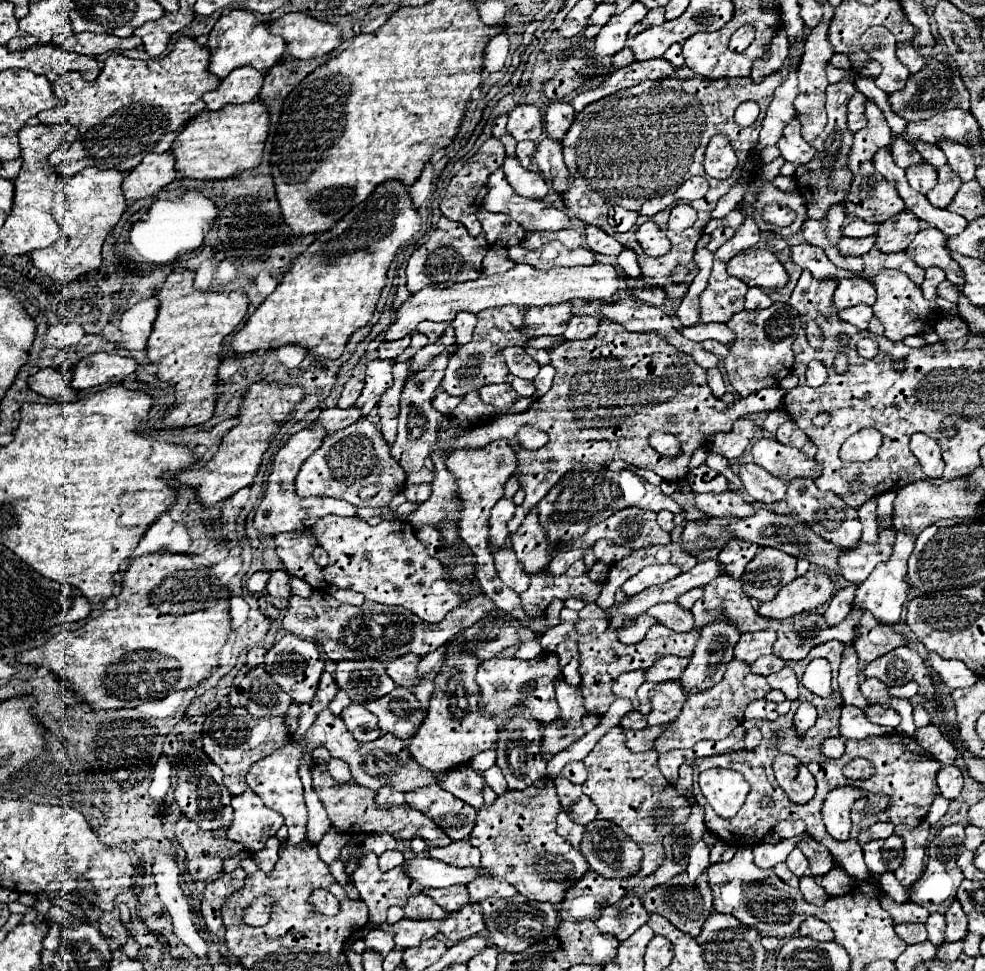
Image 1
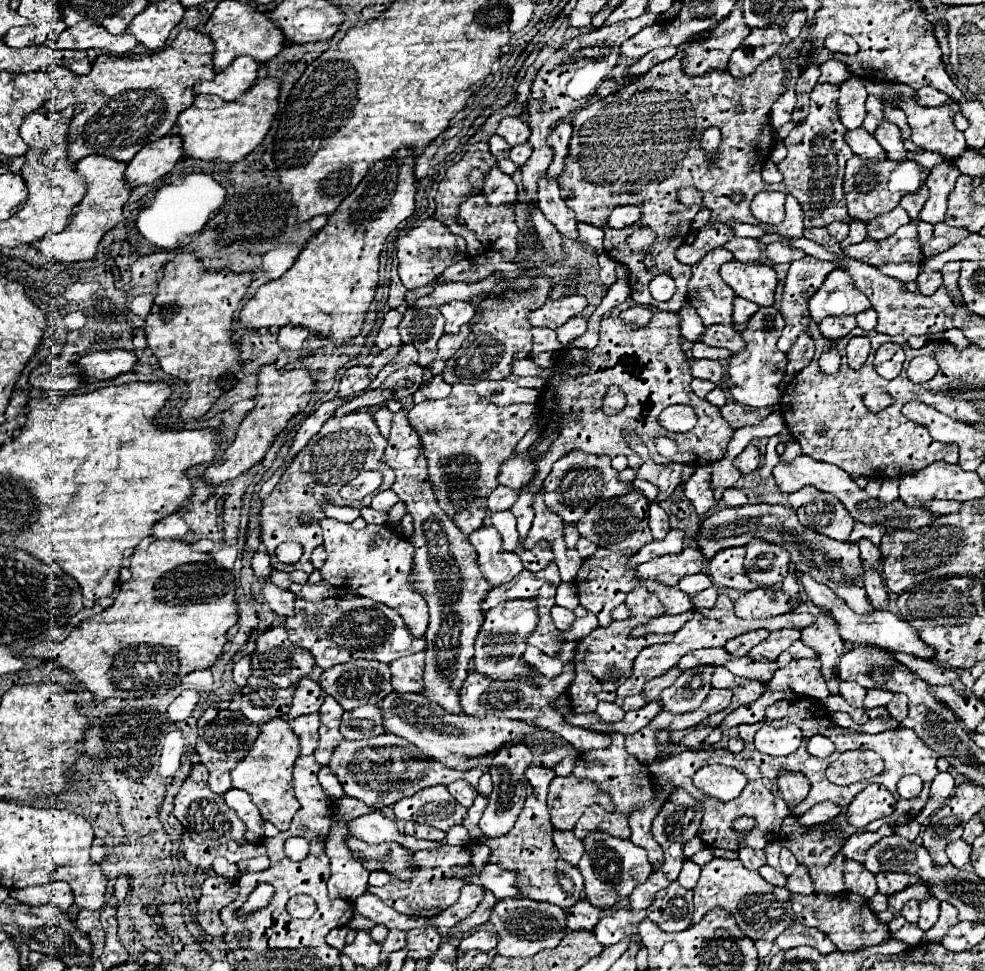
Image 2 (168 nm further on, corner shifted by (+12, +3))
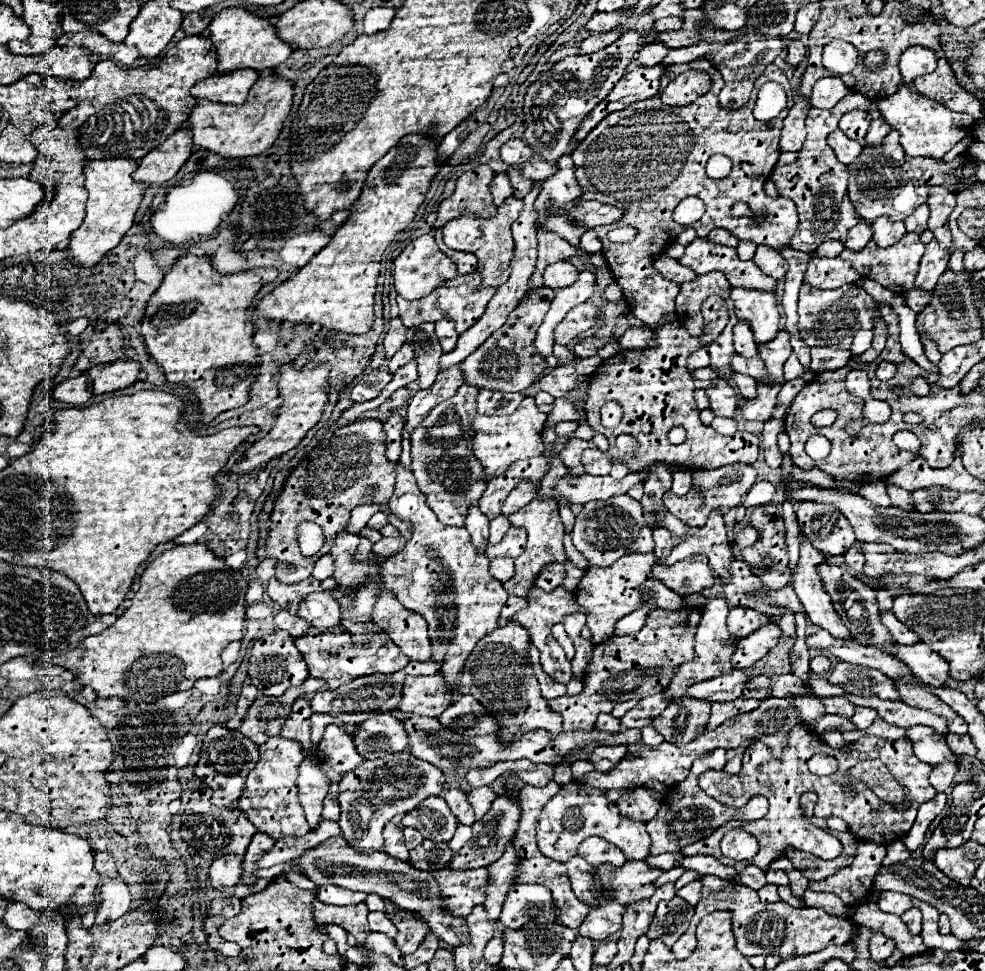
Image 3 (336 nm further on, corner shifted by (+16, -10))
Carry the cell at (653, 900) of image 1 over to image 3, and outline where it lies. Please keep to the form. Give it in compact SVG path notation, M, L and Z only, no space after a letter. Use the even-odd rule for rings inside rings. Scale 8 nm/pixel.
M678 895L670 901L660 901L646 935L648 939L662 939L668 947L672 947L678 937L688 929L692 915L694 907Z

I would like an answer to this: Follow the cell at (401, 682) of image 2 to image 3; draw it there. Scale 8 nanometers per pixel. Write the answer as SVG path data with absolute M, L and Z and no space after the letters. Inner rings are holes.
M440 675L430 677L406 677L400 711L408 711L424 717L438 717L452 703L450 689Z

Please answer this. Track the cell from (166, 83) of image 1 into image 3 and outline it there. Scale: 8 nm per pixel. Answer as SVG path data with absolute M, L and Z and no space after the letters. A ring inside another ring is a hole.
M186 36L164 57L166 59L160 59L158 63L142 67L120 67L106 59L100 61L92 69L90 77L80 83L56 77L44 79L48 103L54 105L56 113L64 113L80 101L94 103L94 117L90 117L90 121L80 129L80 145L86 151L86 159L142 159L190 117L198 103L190 95L190 89L196 81L212 77L217 72L216 49L207 37Z

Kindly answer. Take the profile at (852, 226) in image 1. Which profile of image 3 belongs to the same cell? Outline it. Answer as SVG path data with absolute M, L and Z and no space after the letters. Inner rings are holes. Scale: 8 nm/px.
M826 241L816 249L816 257L838 257L842 253L844 245L840 241Z

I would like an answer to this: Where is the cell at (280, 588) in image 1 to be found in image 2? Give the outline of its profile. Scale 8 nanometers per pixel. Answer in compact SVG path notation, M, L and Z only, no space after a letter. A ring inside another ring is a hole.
M266 580L262 586L262 596L276 614L280 614L280 616L294 614L294 594L290 590L280 588L280 586L272 584L270 580Z

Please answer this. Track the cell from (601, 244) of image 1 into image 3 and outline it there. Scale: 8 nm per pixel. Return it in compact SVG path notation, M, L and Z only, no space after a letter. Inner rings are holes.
M586 231L580 239L580 249L586 251L586 253L598 253L602 249L602 243L596 235L596 231Z

